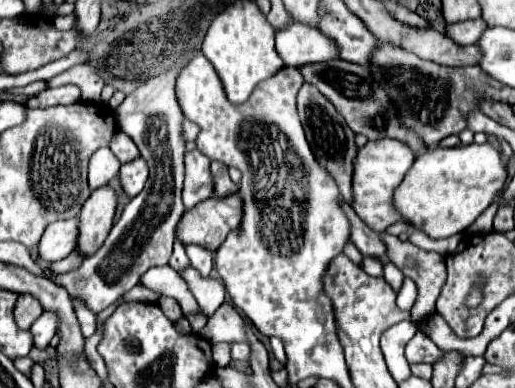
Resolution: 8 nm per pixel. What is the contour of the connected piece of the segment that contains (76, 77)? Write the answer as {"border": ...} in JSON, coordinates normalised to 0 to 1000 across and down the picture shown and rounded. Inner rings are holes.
{"border":[[[142,170],[142,175],[103,196],[99,206],[91,206],[95,227],[111,227],[111,222],[122,222],[122,216],[153,222],[161,263],[177,263],[177,268],[196,263],[200,206],[192,201],[192,191],[177,170]]]}

